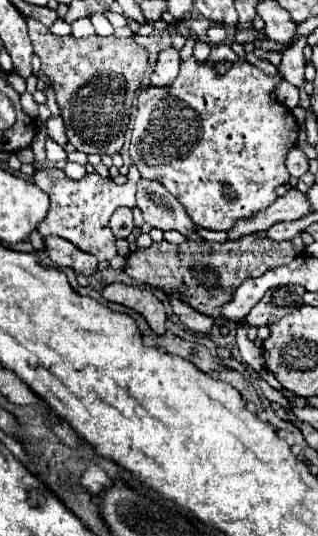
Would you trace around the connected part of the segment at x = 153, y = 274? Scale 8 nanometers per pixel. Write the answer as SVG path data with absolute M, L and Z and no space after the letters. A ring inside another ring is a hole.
M246 235L238 241L256 241L248 251L230 251L226 243L206 243L206 241L186 241L184 245L172 245L168 241L152 243L150 247L140 247L132 251L126 259L124 273L138 283L144 283L152 289L162 289L168 297L180 295L182 303L194 307L196 311L220 317L222 305L232 299L232 293L246 277L258 277L272 267L290 263L296 255L290 241L272 241L260 239L256 235ZM198 273L198 277L196 277Z

